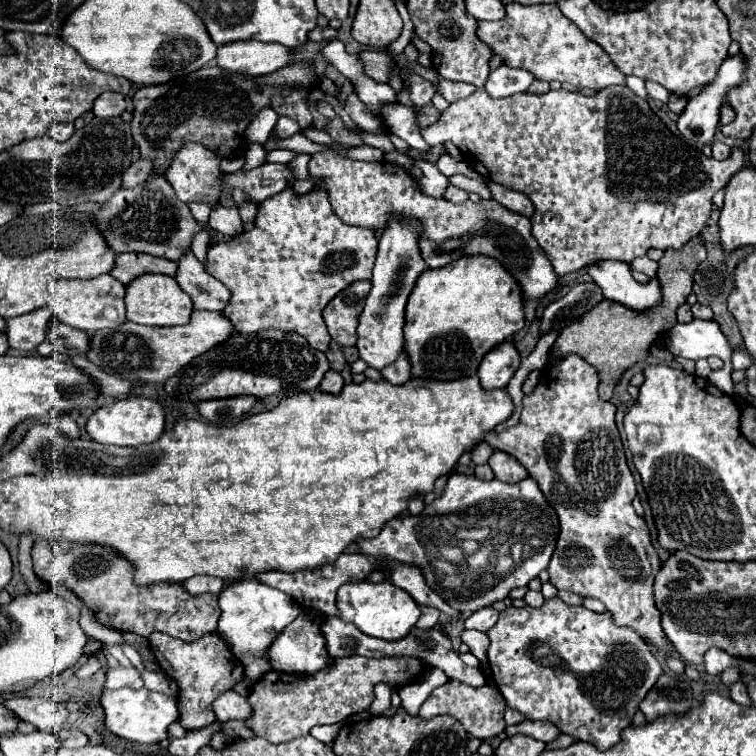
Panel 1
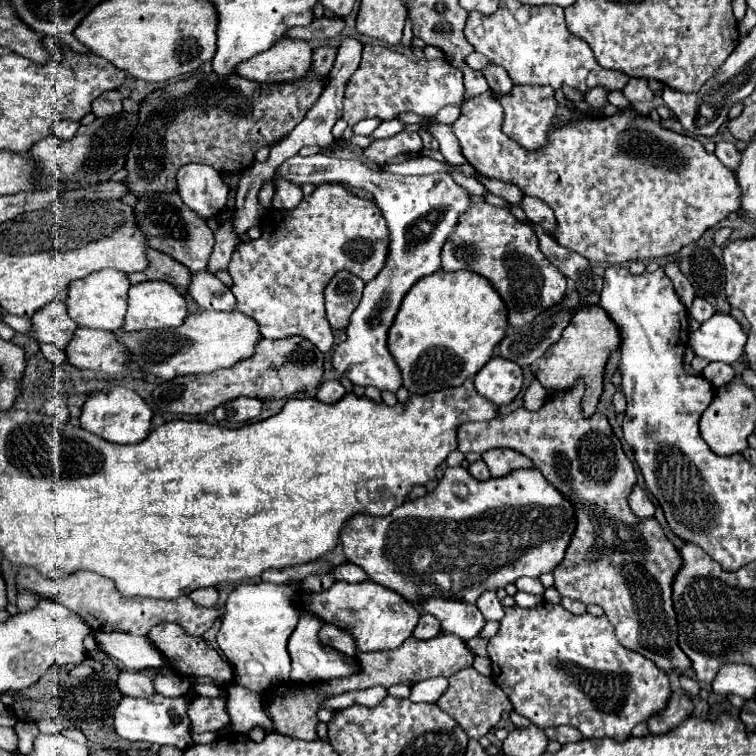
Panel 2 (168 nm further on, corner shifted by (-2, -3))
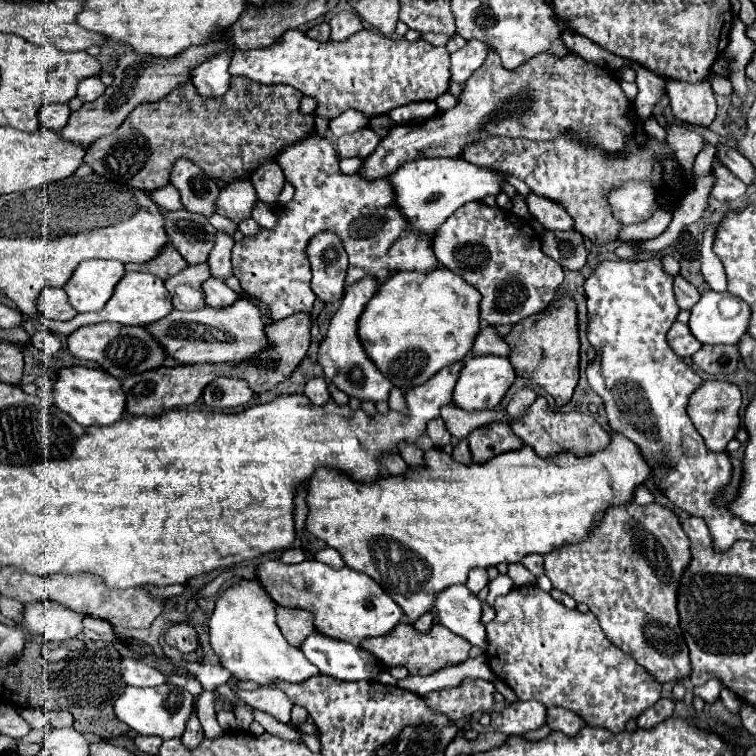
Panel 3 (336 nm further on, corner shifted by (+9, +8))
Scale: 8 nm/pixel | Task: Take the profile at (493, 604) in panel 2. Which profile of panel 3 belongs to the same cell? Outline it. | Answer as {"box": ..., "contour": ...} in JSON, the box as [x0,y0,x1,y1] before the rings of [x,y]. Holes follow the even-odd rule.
{"box":[466,567,488,595],"contour":[[[478,567],[472,569],[472,571],[468,573],[466,585],[468,585],[468,589],[470,589],[474,595],[478,595],[478,591],[488,585],[488,573],[486,573],[486,569],[478,569]]]}

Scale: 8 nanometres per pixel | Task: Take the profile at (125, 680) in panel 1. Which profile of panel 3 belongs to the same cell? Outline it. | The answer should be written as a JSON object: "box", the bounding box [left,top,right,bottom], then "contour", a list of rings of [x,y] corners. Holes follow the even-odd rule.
{"box":[122,659,168,687],"contour":[[[122,659],[122,675],[124,681],[134,687],[158,687],[168,681],[168,677],[156,667],[150,667],[136,659]]]}

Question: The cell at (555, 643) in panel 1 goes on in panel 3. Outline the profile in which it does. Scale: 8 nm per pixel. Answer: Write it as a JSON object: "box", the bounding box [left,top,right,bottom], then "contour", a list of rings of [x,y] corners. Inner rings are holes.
{"box":[486,585,660,733],"contour":[[[538,585],[514,587],[508,595],[498,597],[494,603],[496,617],[486,625],[488,649],[486,659],[492,671],[504,681],[522,701],[536,699],[546,707],[564,707],[578,713],[586,725],[604,727],[612,733],[624,731],[628,719],[636,719],[644,709],[652,707],[660,699],[660,683],[632,657],[612,645],[602,633],[594,613],[580,613],[566,609],[542,591]]]}

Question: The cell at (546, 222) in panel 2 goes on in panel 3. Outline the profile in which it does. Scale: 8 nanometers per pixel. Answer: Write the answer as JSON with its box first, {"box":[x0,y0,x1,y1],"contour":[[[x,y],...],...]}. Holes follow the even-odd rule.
{"box":[526,193,574,231],"contour":[[[530,193],[526,197],[526,205],[528,205],[532,217],[538,219],[546,229],[550,229],[550,231],[572,231],[574,229],[572,217],[566,213],[566,209],[560,203],[552,201],[548,197]]]}

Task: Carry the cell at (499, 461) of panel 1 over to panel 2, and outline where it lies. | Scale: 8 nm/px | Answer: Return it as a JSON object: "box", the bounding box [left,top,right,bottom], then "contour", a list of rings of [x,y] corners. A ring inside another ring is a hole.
{"box":[483,448,533,478],"contour":[[[509,448],[487,450],[483,454],[483,460],[489,466],[493,478],[507,476],[507,474],[511,474],[515,470],[521,470],[521,468],[533,468],[531,460],[527,460],[523,454],[519,454],[515,450],[509,450]]]}

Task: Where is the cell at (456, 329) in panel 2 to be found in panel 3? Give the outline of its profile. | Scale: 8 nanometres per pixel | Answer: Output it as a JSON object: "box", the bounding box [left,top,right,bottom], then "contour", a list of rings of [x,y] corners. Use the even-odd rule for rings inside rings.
{"box":[358,267,480,389],"contour":[[[438,267],[432,273],[400,271],[394,273],[386,283],[378,287],[374,297],[364,307],[364,313],[358,319],[358,337],[368,355],[368,359],[392,381],[394,387],[412,389],[428,381],[436,371],[446,365],[452,365],[472,349],[474,337],[480,331],[478,317],[478,299],[480,293],[472,285],[464,283],[462,277],[456,277],[452,271]]]}

